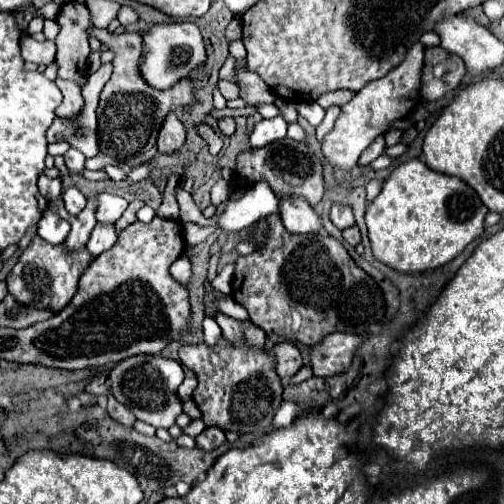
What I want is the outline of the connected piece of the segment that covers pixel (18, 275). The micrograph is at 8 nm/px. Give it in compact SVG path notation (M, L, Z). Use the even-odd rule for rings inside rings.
M34 234L34 238L30 240L28 248L22 252L22 256L18 258L16 266L12 268L12 272L6 278L8 284L8 292L18 300L18 304L24 304L28 308L40 308L40 310L48 310L48 312L60 312L76 294L78 282L82 272L86 272L92 264L92 254L88 252L88 248L80 248L80 250L68 250L64 248L64 244L50 244L44 238L40 238L38 234Z

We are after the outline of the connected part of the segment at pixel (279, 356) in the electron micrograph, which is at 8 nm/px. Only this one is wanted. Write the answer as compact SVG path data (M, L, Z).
M282 342L272 348L276 356L276 372L280 378L290 378L302 368L302 354L292 342Z

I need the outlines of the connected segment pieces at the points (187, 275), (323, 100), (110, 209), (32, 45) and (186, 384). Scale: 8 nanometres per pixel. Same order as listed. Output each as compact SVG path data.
M182 254L182 256L170 266L170 274L172 274L172 278L174 278L178 284L182 284L184 288L188 288L188 286L190 286L190 280L192 280L190 260Z
M336 90L336 92L322 94L316 102L326 110L330 106L344 106L352 96L354 96L354 92L350 92L350 90Z
M98 194L98 212L96 218L98 222L116 222L124 210L126 210L128 202L120 196L114 194Z
M30 36L22 38L22 58L26 62L36 62L48 66L56 56L56 44L46 40L46 42L36 42Z
M186 378L182 384L180 384L180 388L178 388L178 396L186 402L186 400L190 400L192 398L192 392L194 392L194 388L196 388L196 378Z

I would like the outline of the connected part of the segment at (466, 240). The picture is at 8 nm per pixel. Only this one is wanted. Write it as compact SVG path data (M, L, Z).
M412 158L398 164L382 192L366 208L366 226L374 258L398 272L424 272L454 260L484 232L488 208L460 178L428 168Z

